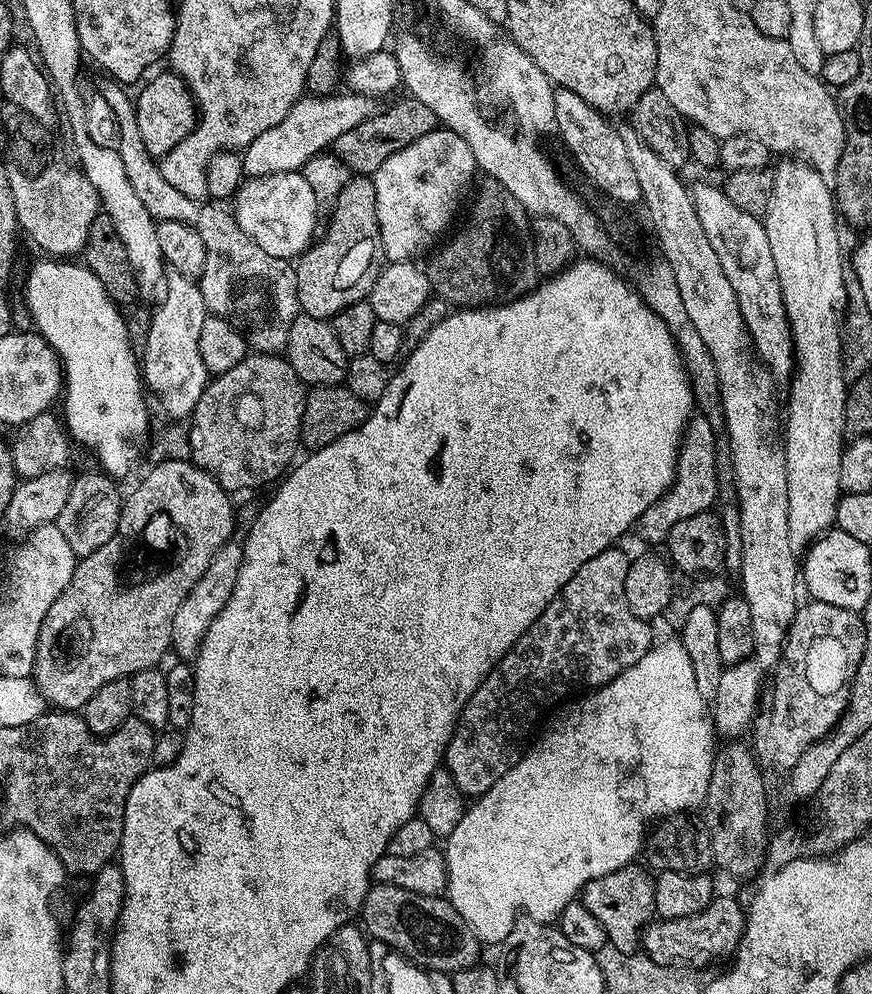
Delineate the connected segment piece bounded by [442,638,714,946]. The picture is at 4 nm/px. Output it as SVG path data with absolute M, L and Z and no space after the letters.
M672 638L659 644L660 641L649 648L642 658L638 658L634 666L622 670L622 674L618 674L618 678L614 678L609 684L603 684L601 688L565 703L555 713L557 716L545 726L544 733L536 740L536 745L534 740L517 764L510 766L510 770L506 770L506 774L502 774L502 778L498 778L498 782L494 782L494 786L486 790L486 794L475 797L474 802L465 807L462 822L458 822L458 826L454 826L452 833L443 841L442 851L448 875L446 899L454 906L454 910L458 910L458 914L462 914L462 918L466 918L476 937L485 945L503 944L510 934L512 923L518 919L518 914L545 922L555 921L562 914L564 907L577 899L582 889L594 878L602 878L602 874L610 874L614 870L624 868L641 855L646 833L653 822L659 822L666 816L691 813L703 805L706 790L710 786L714 755L710 704L702 698L702 694L698 694L698 686L694 683L694 666L690 666L690 656L686 654L679 639Z

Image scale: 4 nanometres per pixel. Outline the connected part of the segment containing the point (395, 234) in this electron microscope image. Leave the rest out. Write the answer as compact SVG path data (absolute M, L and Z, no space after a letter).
M440 126L435 130L428 132L424 136L418 138L416 141L410 142L404 149L398 150L397 153L391 154L386 162L382 162L381 166L377 168L375 175L372 176L374 182L374 190L376 191L376 209L378 210L378 226L380 227L380 244L384 248L385 257L389 261L395 262L397 260L406 260L409 262L415 261L416 256L420 256L444 231L448 228L448 223L452 220L452 215L456 212L456 207L460 204L460 199L464 196L464 191L468 188L468 183L472 180L472 175L477 175L478 169L476 167L476 159L470 150L470 146L466 142L466 138L462 138L458 134L454 134L446 127Z

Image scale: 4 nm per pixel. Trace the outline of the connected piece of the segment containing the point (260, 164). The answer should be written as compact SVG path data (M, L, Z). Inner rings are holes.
M333 94L328 96L305 95L266 134L258 134L254 142L246 145L242 152L245 177L265 176L279 172L298 172L312 156L319 156L346 131L367 119L374 112L373 101L367 96L355 94Z

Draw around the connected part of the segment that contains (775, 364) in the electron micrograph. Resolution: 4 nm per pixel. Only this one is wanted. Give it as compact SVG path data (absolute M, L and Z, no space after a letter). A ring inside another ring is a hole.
M693 183L690 191L698 222L702 222L702 230L706 230L706 238L710 238L710 246L714 246L718 262L722 262L722 271L730 281L730 286L734 286L734 294L742 310L744 329L748 331L755 355L777 381L787 381L794 372L792 331L786 318L786 306L782 302L763 219L734 206L723 187Z

